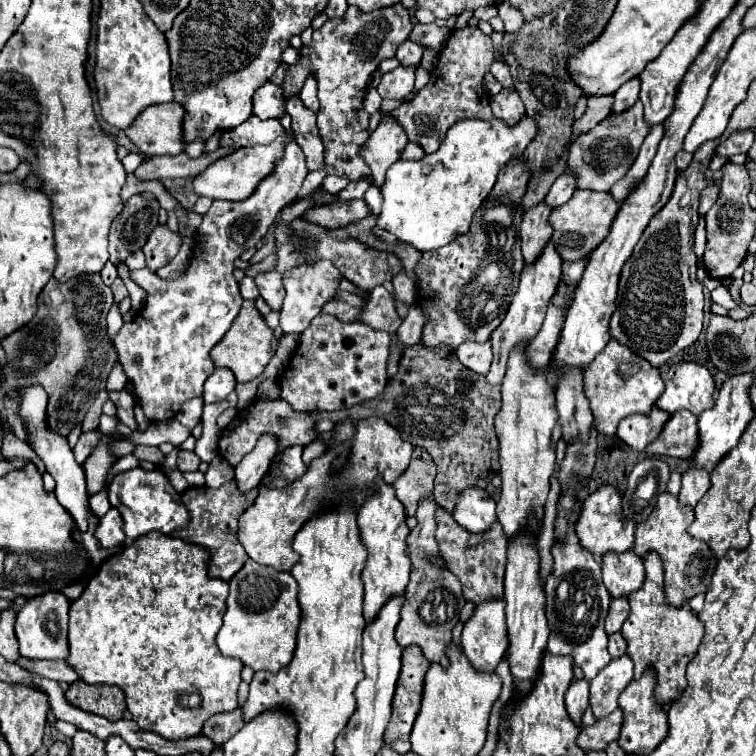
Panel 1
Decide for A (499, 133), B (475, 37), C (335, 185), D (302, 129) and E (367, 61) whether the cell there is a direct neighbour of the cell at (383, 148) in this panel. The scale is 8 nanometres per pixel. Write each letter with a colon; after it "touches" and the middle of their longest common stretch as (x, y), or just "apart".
A: touches (386, 171)
B: touches (400, 126)
C: apart
D: apart
E: touches (363, 158)

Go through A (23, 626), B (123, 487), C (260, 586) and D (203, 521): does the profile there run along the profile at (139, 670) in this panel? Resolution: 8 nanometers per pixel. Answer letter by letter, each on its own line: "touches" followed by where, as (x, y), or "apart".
A: touches (67, 631)
B: touches (149, 533)
C: touches (220, 629)
D: touches (208, 559)

